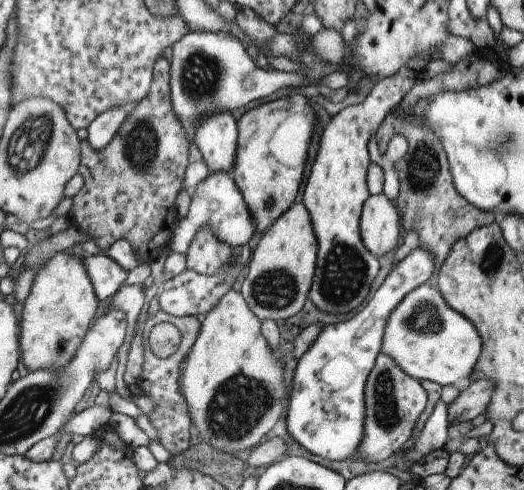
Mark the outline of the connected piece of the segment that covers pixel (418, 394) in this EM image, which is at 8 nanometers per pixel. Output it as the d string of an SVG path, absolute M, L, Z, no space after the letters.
M378 353L365 381L363 436L353 458L379 462L394 454L404 441L410 437L414 422L422 413L426 402L427 393L421 383L417 379L406 375L388 356Z

